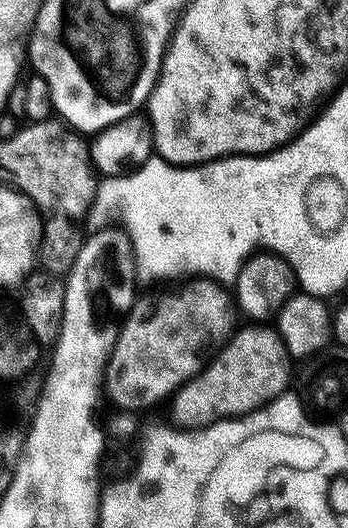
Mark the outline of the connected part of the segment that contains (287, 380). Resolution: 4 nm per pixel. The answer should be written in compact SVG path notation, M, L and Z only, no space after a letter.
M249 325L234 330L229 342L205 364L198 375L173 392L172 422L181 429L200 429L223 419L250 415L286 394L291 387L291 356L285 342L269 325Z

